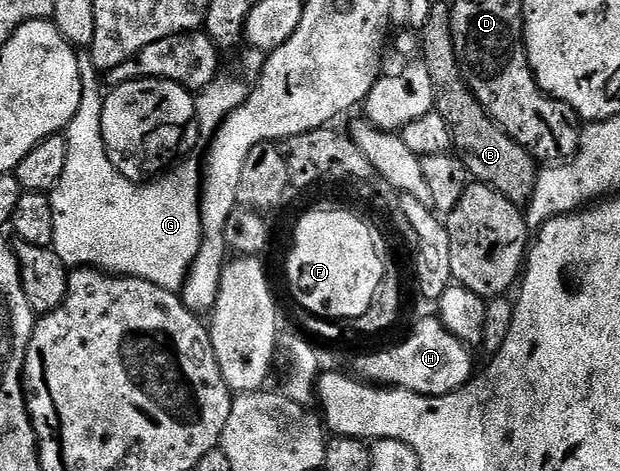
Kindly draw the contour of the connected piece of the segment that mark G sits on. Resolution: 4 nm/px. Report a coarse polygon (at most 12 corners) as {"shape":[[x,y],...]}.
{"shape":[[103,84],[80,109],[49,192],[67,268],[181,292],[202,244],[200,163],[141,185],[112,165]]}

